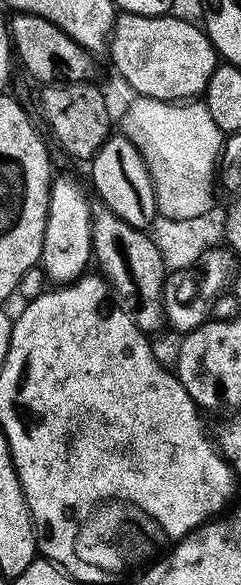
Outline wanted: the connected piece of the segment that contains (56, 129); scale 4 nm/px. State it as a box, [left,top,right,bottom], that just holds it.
[38,81,114,162]

